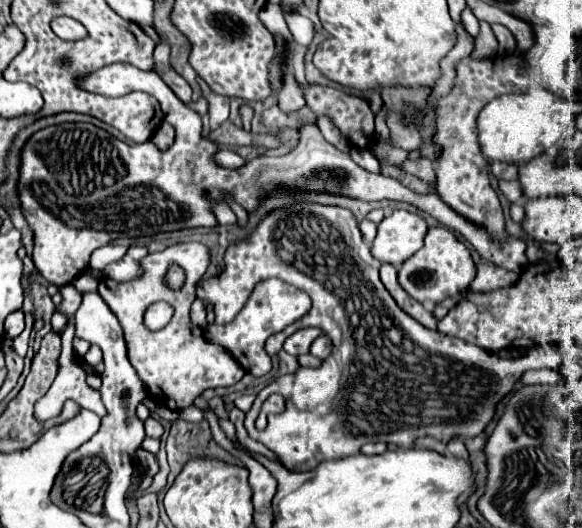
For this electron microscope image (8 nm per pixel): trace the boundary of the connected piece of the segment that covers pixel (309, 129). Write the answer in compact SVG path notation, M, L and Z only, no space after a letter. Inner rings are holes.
M115 63L81 79L81 87L109 97L121 97L131 91L153 95L166 112L165 120L173 117L175 143L167 151L161 151L150 140L141 145L127 145L117 137L111 137L105 129L83 129L83 125L65 123L39 129L31 135L21 149L17 195L21 213L33 231L35 269L45 281L55 285L71 283L79 273L83 273L89 265L91 251L113 241L107 239L107 235L119 233L127 237L143 237L185 227L213 227L217 225L217 219L211 213L211 203L223 199L223 189L229 191L247 211L253 211L259 197L279 185L291 189L303 187L307 191L327 189L365 201L407 201L433 215L439 223L459 231L487 261L515 273L525 271L529 265L525 257L527 243L523 239L509 237L505 243L497 245L489 235L485 235L485 231L481 231L481 227L473 227L473 223L449 211L437 193L419 195L393 177L361 169L349 153L331 145L313 121L299 119L299 145L281 159L253 159L241 169L223 169L211 159L215 145L201 137L201 117L179 101L155 71L141 71L127 63ZM125 201L131 205L125 205Z

